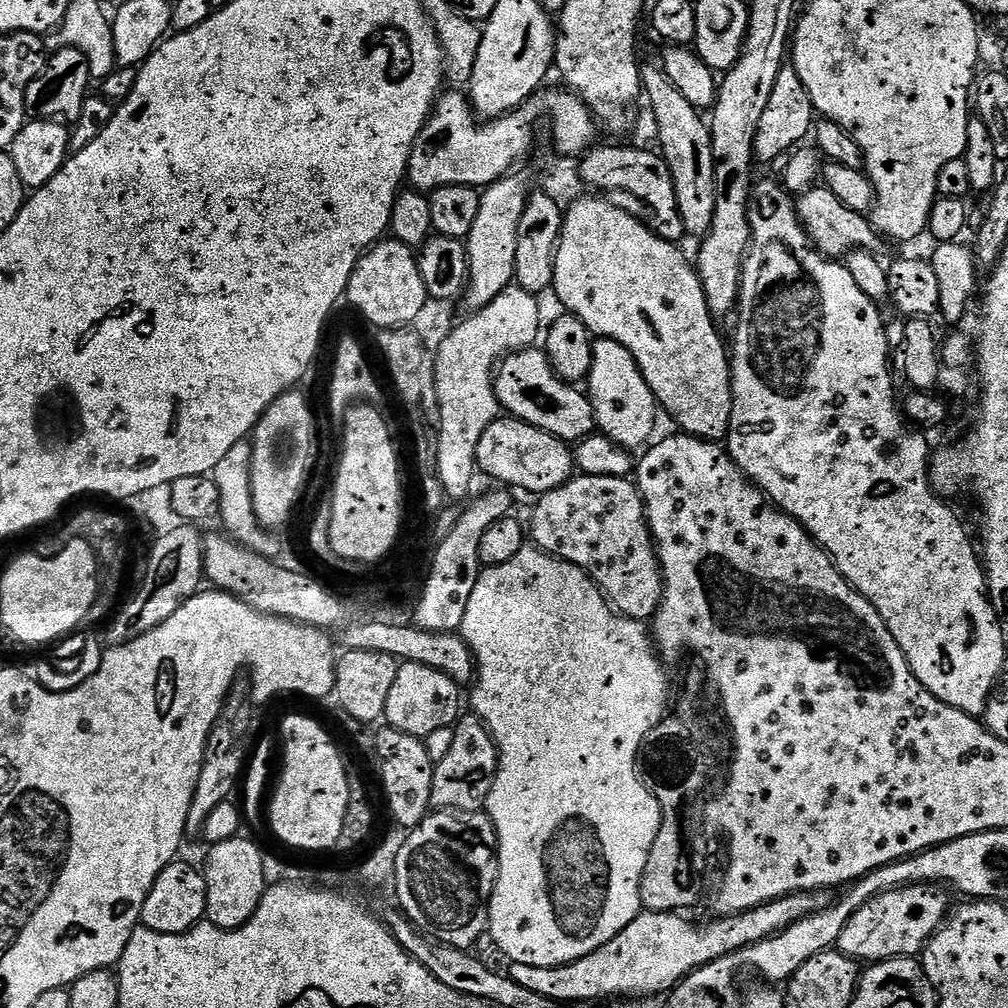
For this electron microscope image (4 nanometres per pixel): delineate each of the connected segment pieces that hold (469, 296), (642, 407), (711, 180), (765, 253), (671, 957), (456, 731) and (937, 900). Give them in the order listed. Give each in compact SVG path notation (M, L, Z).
M516 175L505 176L481 193L478 219L474 222L474 230L470 230L466 238L468 286L462 297L462 304L468 310L486 307L516 279L518 222L522 222L522 212L530 195L530 187Z
M597 339L592 344L592 368L586 377L587 384L586 395L592 402L596 427L603 435L609 436L612 443L637 450L643 449L653 439L652 431L656 428L658 413L656 395L650 390L642 370L626 346L613 340Z
M645 63L640 69L643 95L652 103L656 115L656 132L660 135L658 151L666 166L670 166L672 190L676 194L676 209L682 214L682 226L689 237L707 236L714 222L714 198L716 197L716 159L712 149L712 134L701 113L670 82L663 67Z
M764 180L753 187L752 196L748 200L752 244L744 258L740 298L734 313L736 329L732 332L732 340L730 336L732 417L726 437L728 455L779 511L785 516L794 517L807 530L809 537L832 557L840 575L876 607L882 622L886 622L890 634L894 634L894 642L898 642L918 682L922 682L922 686L934 694L934 698L962 710L968 716L983 717L993 695L992 687L1004 668L1004 632L1000 629L1002 621L992 609L992 601L988 599L986 569L978 555L977 545L974 540L972 545L967 530L960 525L955 510L948 505L951 503L937 495L932 487L930 447L924 437L927 435L906 423L901 401L896 401L896 392L892 389L892 368L888 365L888 336L884 333L884 320L876 309L879 308L877 301L862 294L858 282L854 282L854 274L850 274L850 270L839 259L823 256L813 246L812 239L796 213L793 197L788 196L791 196L789 189L783 183Z
M817 888L815 892L792 892L789 896L739 912L737 916L712 918L709 924L691 924L675 912L644 910L626 926L626 930L614 934L606 946L586 954L586 958L557 968L512 964L510 975L518 986L526 986L526 990L534 990L534 994L557 1002L604 1000L607 996L656 996L675 988L696 968L749 948L751 944L794 926L794 922L802 922L802 918L818 910L826 910L833 899L833 893L826 888Z
M475 714L461 715L452 728L454 746L432 769L432 789L430 802L432 808L457 808L463 812L478 812L487 805L488 795L496 777L498 753L488 727Z
M914 884L876 895L849 918L837 940L837 949L858 962L868 960L872 964L894 957L917 957L949 913L948 892L944 886Z

